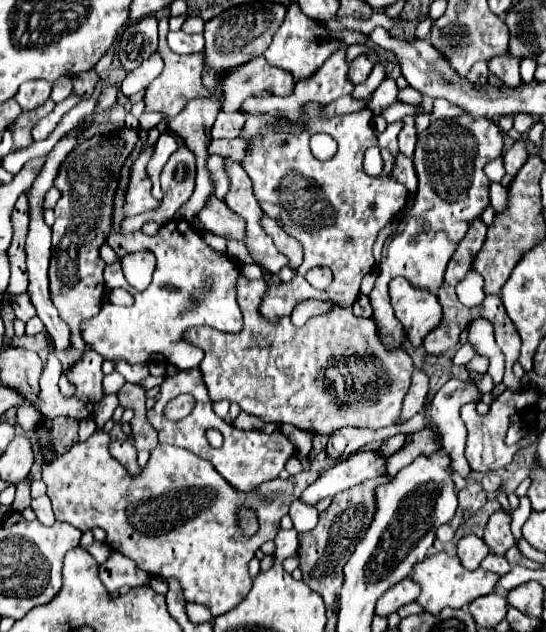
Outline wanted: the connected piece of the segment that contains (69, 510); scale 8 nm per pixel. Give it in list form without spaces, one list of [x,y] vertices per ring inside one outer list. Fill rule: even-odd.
[[[94,432],[86,442],[74,444],[66,454],[58,456],[54,462],[42,468],[42,480],[48,484],[48,498],[52,500],[56,520],[68,522],[82,532],[92,530],[94,526],[104,528],[106,544],[112,550],[124,552],[124,556],[132,558],[140,570],[152,576],[160,576],[166,580],[178,578],[184,590],[184,598],[188,602],[208,606],[212,616],[222,616],[230,612],[230,608],[234,608],[246,598],[246,592],[250,592],[252,588],[252,580],[248,576],[250,558],[254,558],[254,552],[266,540],[274,540],[280,530],[280,518],[288,514],[288,506],[296,498],[300,498],[302,490],[314,480],[314,476],[290,476],[288,480],[276,478],[262,484],[252,496],[242,500],[208,460],[198,458],[184,448],[158,444],[158,448],[150,454],[148,466],[142,470],[142,474],[138,478],[132,478],[110,456],[108,446],[110,436],[106,432]],[[240,502],[250,504],[258,512],[260,530],[252,538],[244,538],[236,528],[236,504]]]

